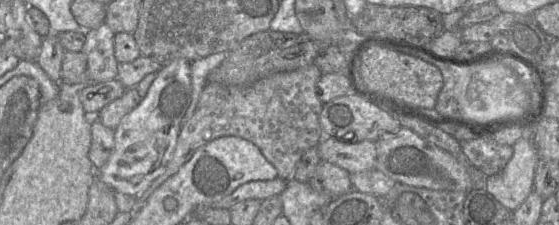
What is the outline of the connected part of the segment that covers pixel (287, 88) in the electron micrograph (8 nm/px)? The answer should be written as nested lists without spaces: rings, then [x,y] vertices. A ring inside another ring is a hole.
[[[311,64],[293,71],[269,75],[245,87],[206,83],[194,114],[182,124],[172,157],[163,173],[143,194],[136,197],[136,209],[140,209],[149,196],[174,175],[199,147],[222,136],[239,136],[249,140],[277,169],[278,177],[292,179],[302,154],[307,149],[317,147],[325,137],[320,125],[323,103],[315,91],[321,76],[318,66]]]

